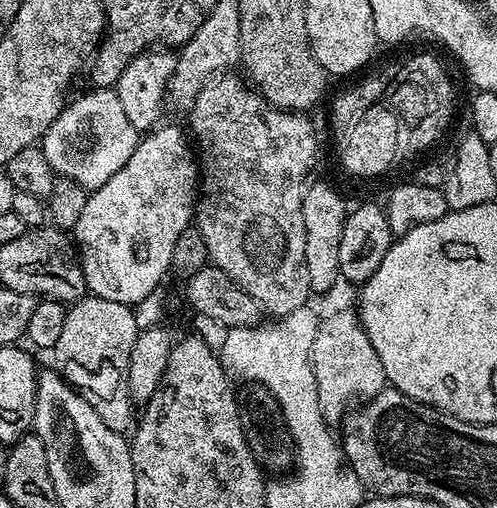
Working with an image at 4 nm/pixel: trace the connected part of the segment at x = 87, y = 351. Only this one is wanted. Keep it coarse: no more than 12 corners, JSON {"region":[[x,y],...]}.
{"region":[[86,294],[66,310],[52,366],[129,433],[134,308]]}

